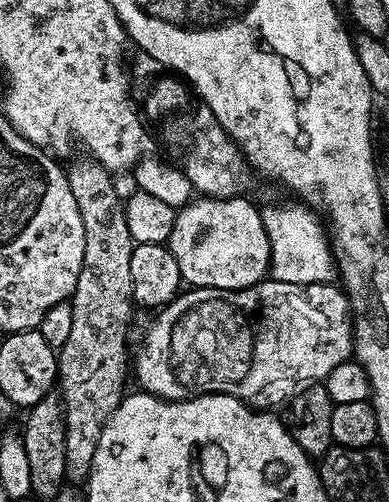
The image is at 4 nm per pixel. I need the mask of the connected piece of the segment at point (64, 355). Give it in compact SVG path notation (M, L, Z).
M86 161L77 162L67 170L75 204L79 204L79 216L83 216L85 247L83 268L71 299L75 312L71 336L67 336L67 344L60 346L57 354L57 382L65 409L65 477L73 484L88 479L99 436L103 436L107 420L111 420L127 393L125 370L127 374L131 346L129 350L125 333L129 330L129 317L135 311L131 292L131 252L135 243L131 232L127 232L123 198L117 195L109 179L110 171Z

